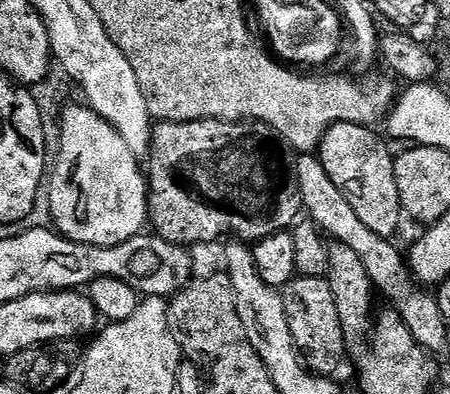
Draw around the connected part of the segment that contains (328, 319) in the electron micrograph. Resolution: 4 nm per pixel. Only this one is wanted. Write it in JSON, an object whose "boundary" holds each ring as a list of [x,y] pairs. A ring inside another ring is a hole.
{"boundary":[[[295,277],[284,286],[286,319],[290,323],[290,335],[305,365],[313,373],[335,374],[335,369],[346,361],[346,346],[342,319],[338,319],[338,303],[334,303],[334,291],[330,291],[327,277]]]}

